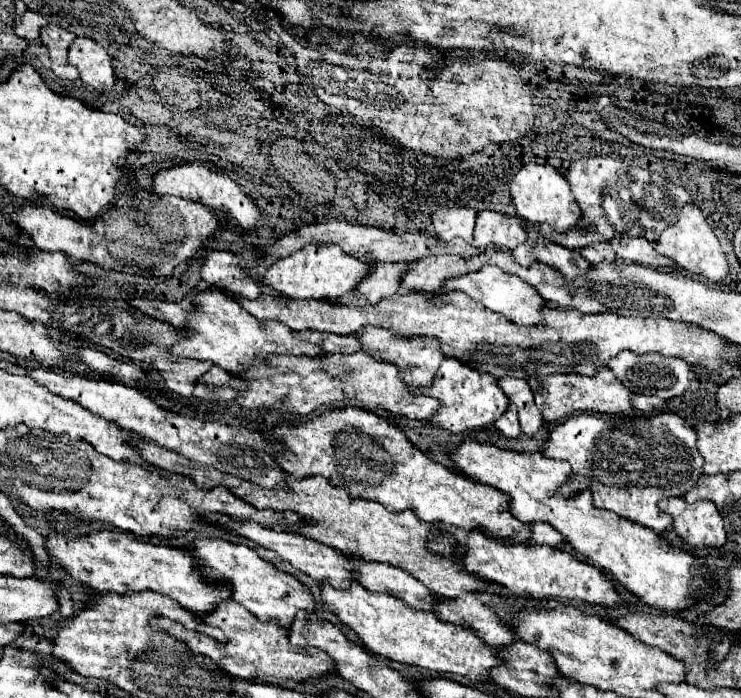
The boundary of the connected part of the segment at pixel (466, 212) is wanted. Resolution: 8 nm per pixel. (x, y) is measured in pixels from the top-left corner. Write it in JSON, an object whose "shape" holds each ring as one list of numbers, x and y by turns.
{"shape":[[441,207,433,215,433,227,439,239,443,241,451,241,451,237,463,237,469,243,473,241,475,219,477,219,477,211,473,209]]}

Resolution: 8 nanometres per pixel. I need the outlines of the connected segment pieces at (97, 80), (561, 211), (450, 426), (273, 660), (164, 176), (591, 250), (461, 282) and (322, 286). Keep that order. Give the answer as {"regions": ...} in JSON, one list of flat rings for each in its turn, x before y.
{"regions":[[[77,37,69,49,69,63,79,69,83,83,97,91,109,91,115,83,111,57,93,39]],[[529,163,521,167,521,171,511,179,511,197,519,217,529,223,547,223,559,233,573,229,581,217,581,209,567,185,567,179,563,179,563,175,553,171,553,167,549,165]],[[447,357,439,367,439,377,435,377,435,385,421,389,423,395,431,395,443,403,443,409,429,421,431,425,439,425,451,433,463,433,467,429,485,427,495,423,511,405,505,391,499,387,499,379,491,373,481,373,473,365,457,359]],[[223,601,219,603,211,613,197,613,199,621,203,621,209,627,219,627,225,633,225,641,217,641,213,637,205,637,203,633,197,631,187,631,183,625,177,621,171,621,167,617,153,617,151,627,155,631,167,633,169,637,183,641,189,645,193,655,203,655,209,657,217,667,221,667,225,673,233,677,243,677,243,679,259,679,265,675,277,677,277,679,293,679,293,681,303,681,309,677,319,677,333,673,331,659,323,653,317,651,315,647,297,647,289,643,287,629,277,625,277,621,263,623,257,617,251,617,243,605,235,605,233,601]],[[187,163,187,165,181,165,181,167,159,171,155,175,153,189,155,189,155,193,161,193,161,195,169,193,169,195,175,195,175,197,181,197,181,199,189,199,189,201,201,203,201,205,205,205,211,211,227,213,245,231,255,229,259,225,259,221,265,217,265,213,259,209,259,205,233,179,229,179,227,175,217,173,217,171,213,171,213,169,209,169,209,167,201,165,201,163]],[[603,243,603,245,595,245,595,247,587,247,587,249,581,249,583,257,587,257,587,261,591,261,593,265,597,263,603,263,603,261,619,261,617,253,611,249,609,243]],[[483,267,475,273,469,273,467,277,455,277,451,281,447,281,447,285,443,285,445,291,463,291,467,293,471,299,483,303,487,309,505,315,509,321,517,323,517,325,543,325,543,307,545,307,545,299,525,281,521,281,515,275,503,273,499,267]],[[311,243,295,251,293,255,275,261,271,269,261,277,261,281,275,289,277,293,295,299,335,299,341,297,343,293,353,291,355,285,369,277,375,271,375,263,377,263,375,259,363,261,361,257,353,257,345,253,339,245]]]}

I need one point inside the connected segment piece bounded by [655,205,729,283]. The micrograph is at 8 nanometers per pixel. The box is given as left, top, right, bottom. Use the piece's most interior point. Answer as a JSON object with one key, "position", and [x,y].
{"position":[691,243]}

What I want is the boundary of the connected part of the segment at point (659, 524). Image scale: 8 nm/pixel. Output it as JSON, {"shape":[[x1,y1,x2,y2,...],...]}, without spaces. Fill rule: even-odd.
{"shape":[[671,411,659,413,655,417,601,417,601,415,571,417,551,431,549,445,545,447,543,455,569,461,573,475,585,479,585,483,593,491,595,507,623,515,625,519,639,523,655,531,657,535,673,525,671,515,663,513,657,507,657,503,667,497,685,495,703,475,703,457,697,451,697,433,683,417]]}

